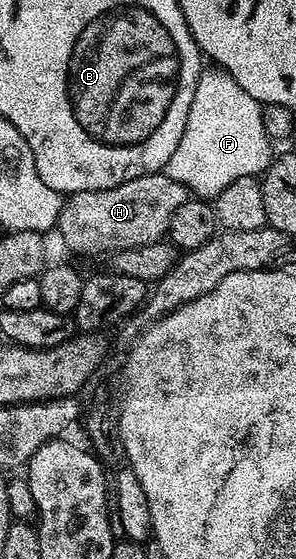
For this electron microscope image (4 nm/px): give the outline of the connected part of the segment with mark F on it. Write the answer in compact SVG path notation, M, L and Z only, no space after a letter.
M220 69L202 70L199 81L195 85L195 97L191 97L191 109L187 109L187 125L183 129L183 137L179 137L179 145L175 145L175 153L171 153L171 161L163 169L175 181L185 186L186 192L196 198L212 201L217 198L231 181L239 181L239 177L257 177L268 171L275 152L272 151L269 134L263 129L262 104L257 102L239 81L235 81L227 72Z

